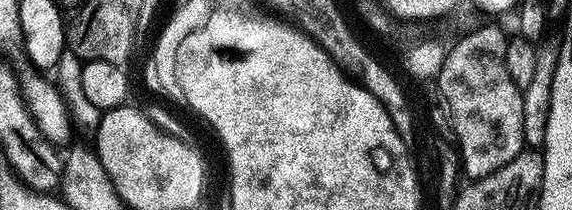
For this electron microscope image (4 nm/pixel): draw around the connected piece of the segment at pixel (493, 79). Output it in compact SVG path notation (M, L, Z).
M478 25L470 32L462 33L449 50L442 70L438 72L437 84L442 96L446 98L446 103L451 104L449 113L454 117L453 132L456 145L459 147L460 165L466 179L485 178L523 153L526 149L523 136L524 96L507 72L507 35L499 25Z

